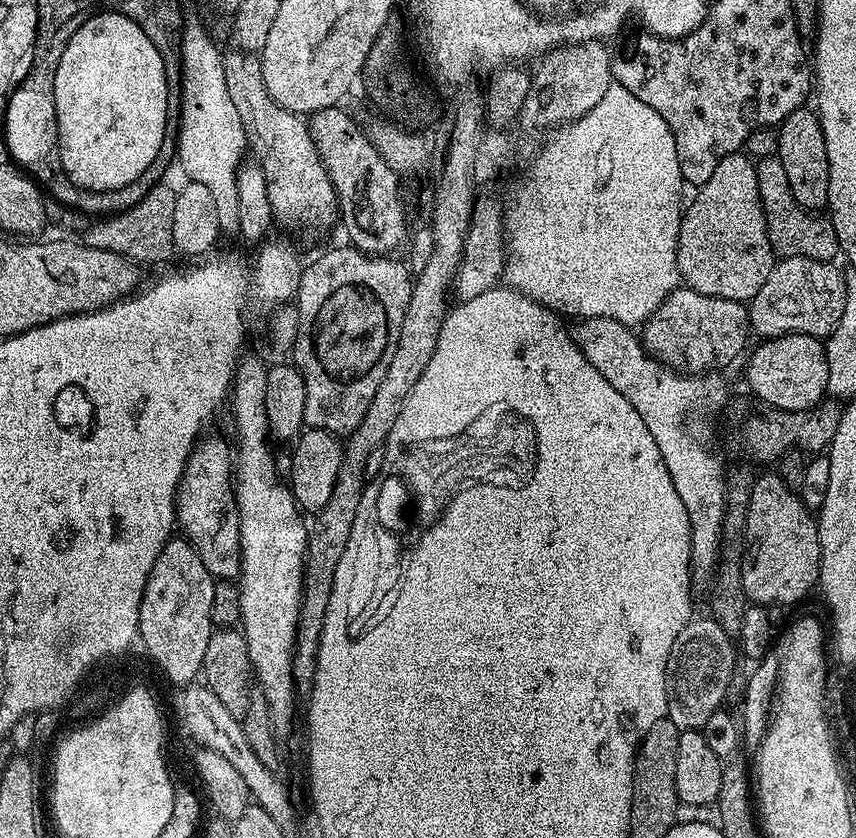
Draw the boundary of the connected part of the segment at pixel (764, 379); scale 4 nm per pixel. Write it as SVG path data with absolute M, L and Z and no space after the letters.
M792 333L784 336L773 336L759 341L756 349L753 347L748 356L748 384L756 391L760 400L772 408L782 408L791 412L802 412L817 406L825 397L829 382L829 362L825 343L819 338L810 335Z

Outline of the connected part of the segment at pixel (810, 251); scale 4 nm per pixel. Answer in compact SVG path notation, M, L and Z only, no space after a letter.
M767 156L756 160L755 165L758 194L762 198L762 210L766 214L766 226L772 251L780 258L806 256L815 260L831 261L832 255L840 252L838 234L834 230L831 219L809 212L798 202L798 198L794 198L794 190L790 190L790 182L786 178L786 166L782 166L779 156Z

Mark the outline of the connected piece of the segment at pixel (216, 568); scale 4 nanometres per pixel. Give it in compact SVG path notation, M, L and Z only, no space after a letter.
M205 435L203 439L197 443L196 447L193 448L190 458L186 462L184 467L184 476L180 479L180 484L176 487L176 522L179 531L186 537L192 549L198 554L198 558L202 558L202 566L206 566L206 570L212 577L217 581L223 582L223 580L235 581L240 574L240 519L238 518L238 510L234 503L234 452L228 444L220 436L208 436Z

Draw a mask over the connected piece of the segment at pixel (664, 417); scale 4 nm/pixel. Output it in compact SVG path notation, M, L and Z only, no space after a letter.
M584 318L577 324L574 339L584 357L638 410L646 430L658 442L662 462L666 462L674 490L678 490L678 498L682 498L690 518L692 579L711 581L721 559L727 482L726 465L716 453L716 432L708 416L714 415L728 396L723 378L712 376L716 374L689 374L664 364L644 347L643 339L637 333L635 336L629 325L614 318Z

